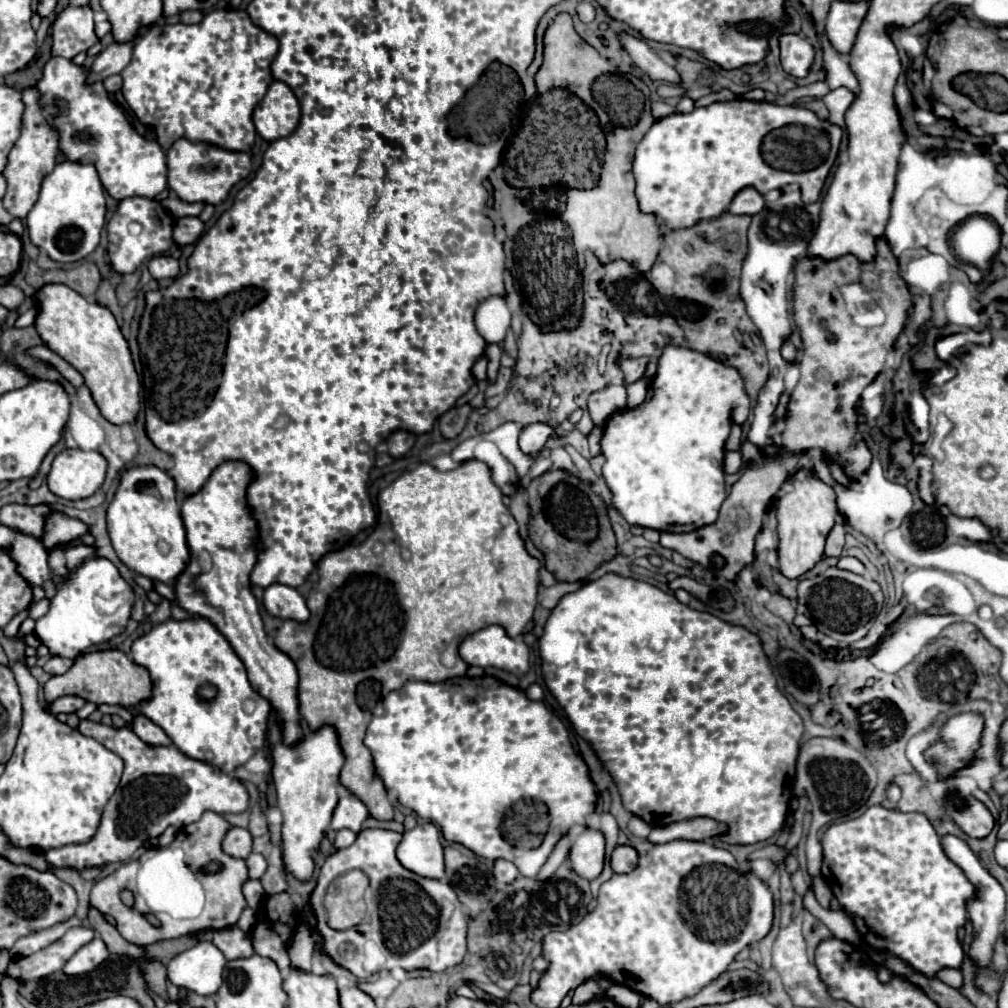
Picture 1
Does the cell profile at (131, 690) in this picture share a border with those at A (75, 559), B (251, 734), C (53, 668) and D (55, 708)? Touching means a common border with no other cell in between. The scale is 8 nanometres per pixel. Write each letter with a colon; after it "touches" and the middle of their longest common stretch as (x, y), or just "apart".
A: touches (85, 651)
B: touches (149, 677)
C: touches (66, 671)
D: touches (67, 695)

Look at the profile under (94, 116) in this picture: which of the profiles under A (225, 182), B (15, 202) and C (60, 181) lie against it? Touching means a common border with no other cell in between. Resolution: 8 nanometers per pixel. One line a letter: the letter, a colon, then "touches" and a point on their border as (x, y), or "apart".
A: touches (167, 169)
B: touches (45, 120)
C: touches (94, 168)

